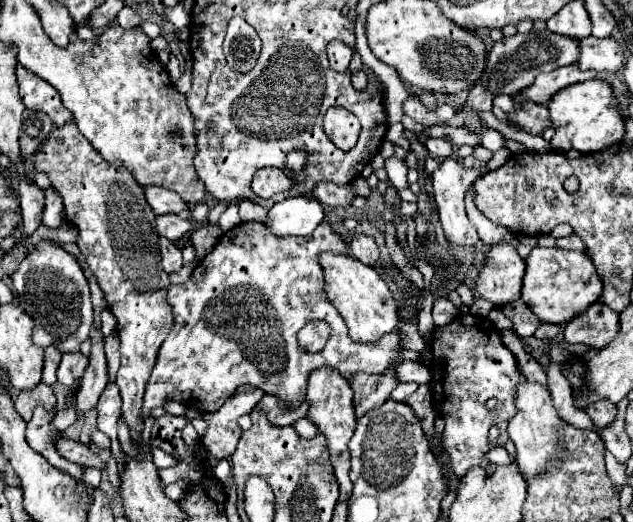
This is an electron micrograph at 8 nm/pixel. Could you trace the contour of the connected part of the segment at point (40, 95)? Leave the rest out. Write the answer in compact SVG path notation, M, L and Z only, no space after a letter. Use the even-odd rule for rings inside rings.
M20 64L16 66L16 76L20 82L20 98L28 110L42 110L50 116L50 120L60 128L66 122L74 122L74 116L62 106L58 90L46 84L40 76L26 72Z

